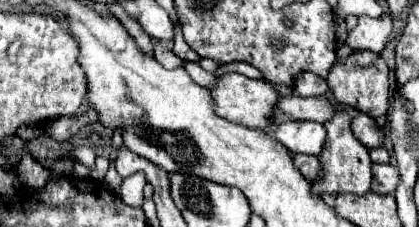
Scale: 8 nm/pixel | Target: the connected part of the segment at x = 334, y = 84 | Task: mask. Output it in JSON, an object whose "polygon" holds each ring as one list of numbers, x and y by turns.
{"polygon":[[356,51,346,57,346,61,336,59,332,65,328,77,326,77,328,89,340,105,350,105,354,109,360,109,372,117,386,115,388,111,388,67,384,59,370,51]]}

